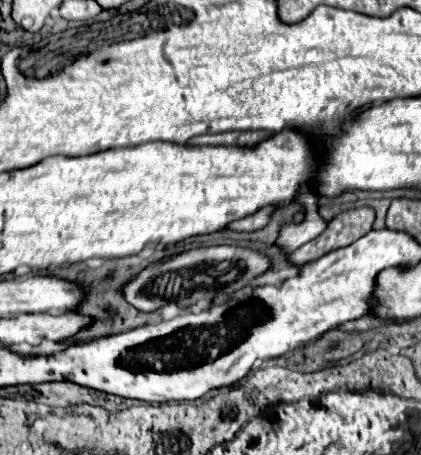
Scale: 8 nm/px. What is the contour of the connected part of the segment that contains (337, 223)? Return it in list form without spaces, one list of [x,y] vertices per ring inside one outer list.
[[[351,209],[337,215],[319,237],[291,253],[289,257],[291,263],[303,265],[323,257],[329,251],[351,245],[353,241],[357,241],[359,237],[371,231],[373,219],[375,219],[375,213],[371,209]]]

